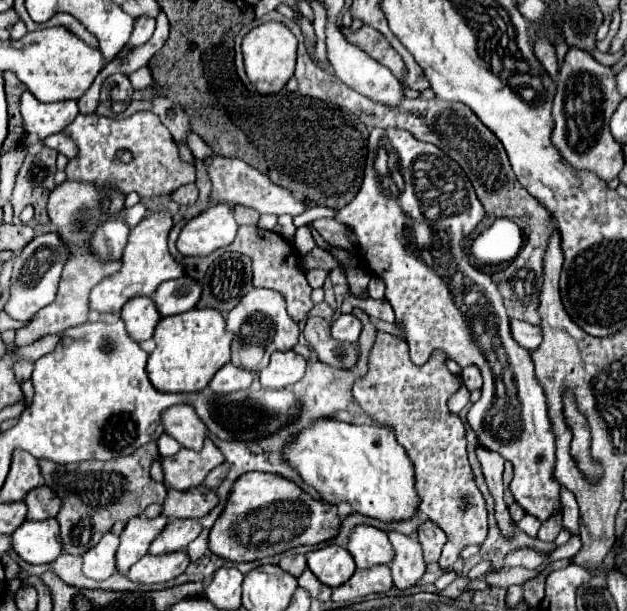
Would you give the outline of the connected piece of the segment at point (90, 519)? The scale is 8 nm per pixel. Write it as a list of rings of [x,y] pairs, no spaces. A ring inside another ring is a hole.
[[[156,442],[144,444],[130,456],[114,458],[108,462],[78,462],[78,464],[54,464],[50,460],[40,460],[42,480],[50,486],[62,500],[62,508],[56,516],[60,524],[60,536],[64,552],[84,554],[92,548],[112,526],[122,520],[128,522],[140,516],[146,506],[162,504],[166,498],[166,486],[152,480],[150,466],[160,458]]]

